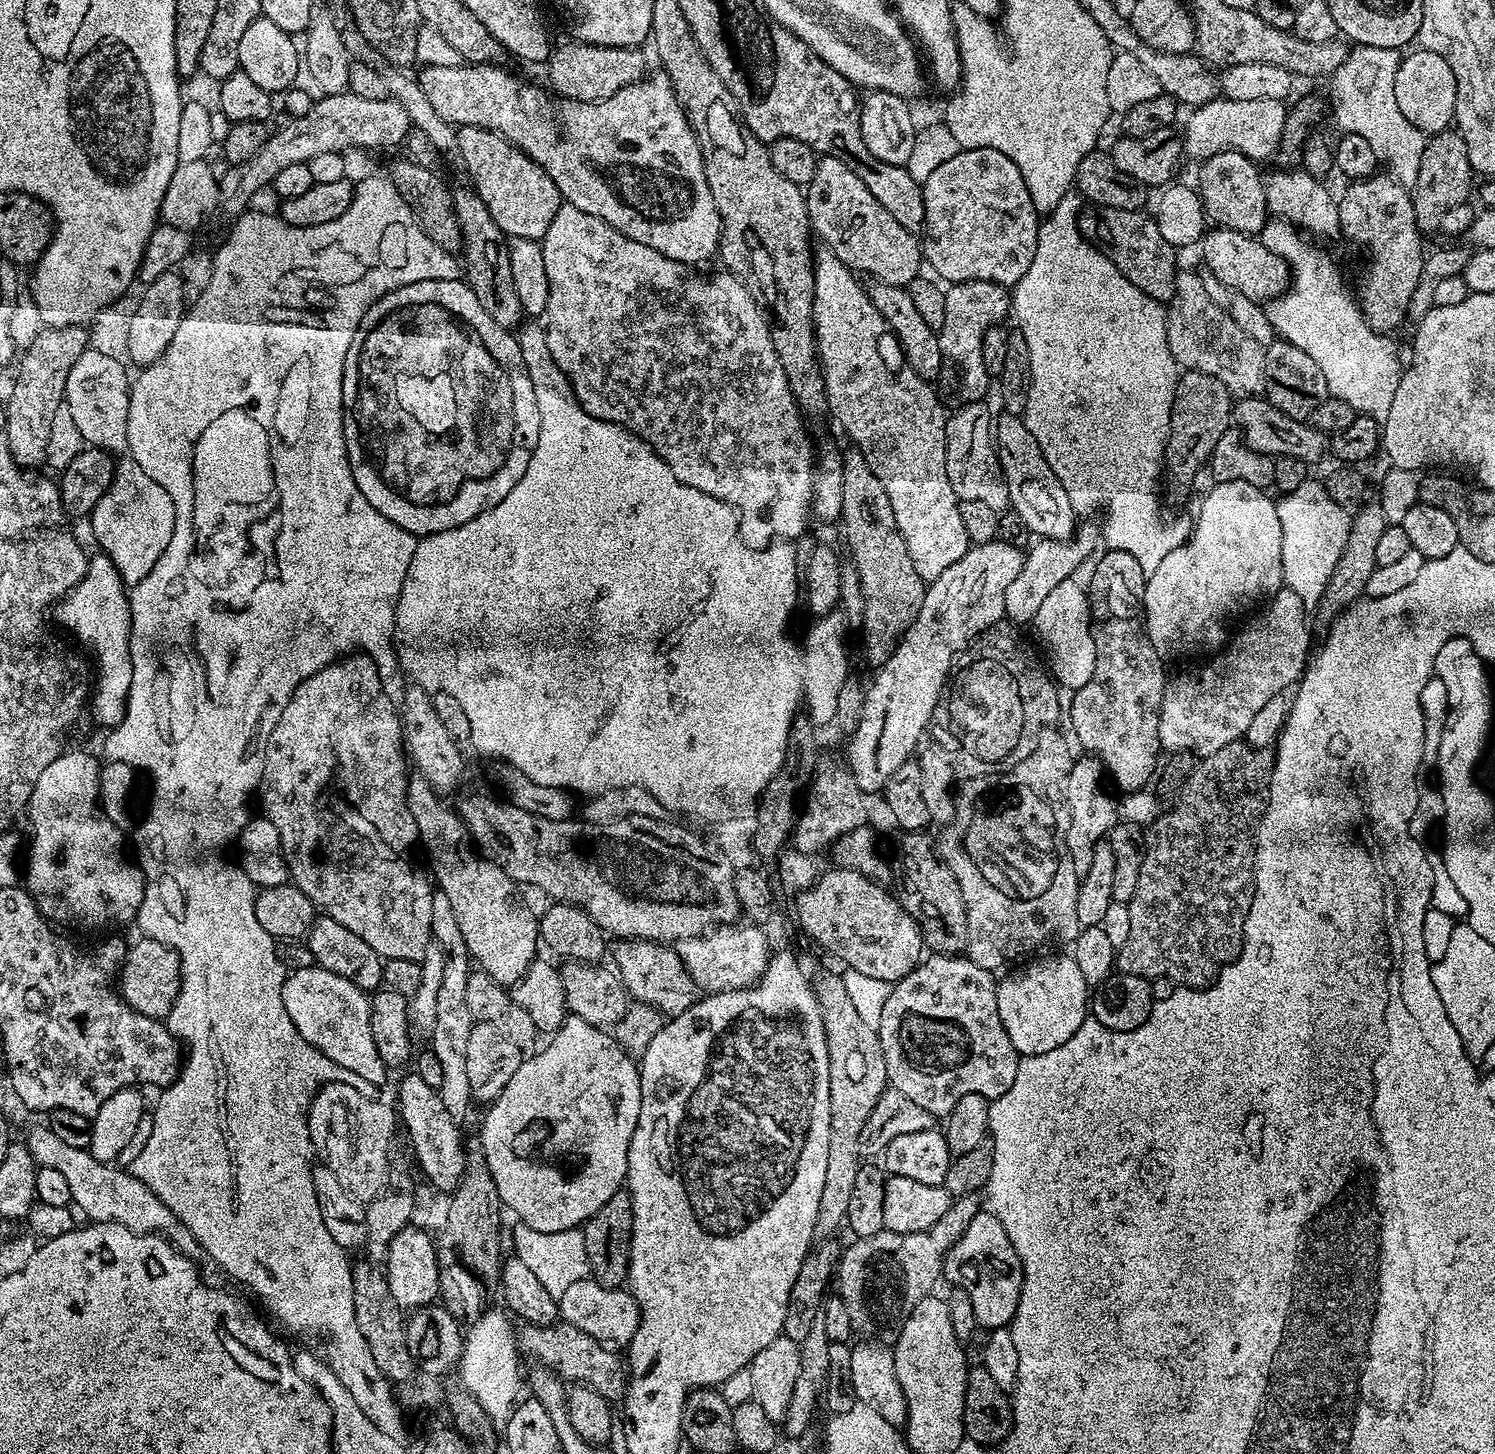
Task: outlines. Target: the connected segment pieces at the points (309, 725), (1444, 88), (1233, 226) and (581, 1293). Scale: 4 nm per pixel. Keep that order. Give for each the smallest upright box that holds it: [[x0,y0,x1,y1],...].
[[258,654,434,962],[1394,50,1456,134],[1198,152,1270,234],[558,1278,640,1350]]

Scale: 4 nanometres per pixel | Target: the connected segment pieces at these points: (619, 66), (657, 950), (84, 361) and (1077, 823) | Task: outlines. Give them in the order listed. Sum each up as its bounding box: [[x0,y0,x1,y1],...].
[[546,43,646,104],[615,940,698,1017],[64,348,130,454],[1066,754,1118,877]]

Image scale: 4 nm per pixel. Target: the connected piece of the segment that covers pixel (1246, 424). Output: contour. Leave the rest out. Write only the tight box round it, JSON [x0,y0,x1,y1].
[1234,398,1330,466]

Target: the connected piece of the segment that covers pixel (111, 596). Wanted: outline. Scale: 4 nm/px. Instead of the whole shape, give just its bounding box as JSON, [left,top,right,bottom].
[54,554,132,726]

